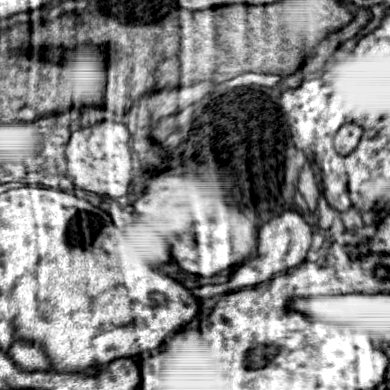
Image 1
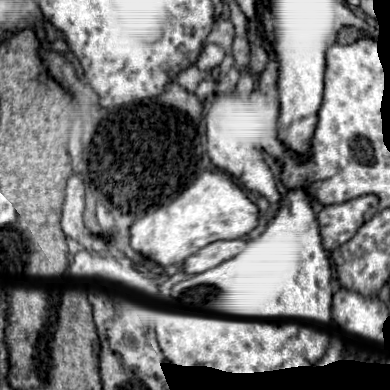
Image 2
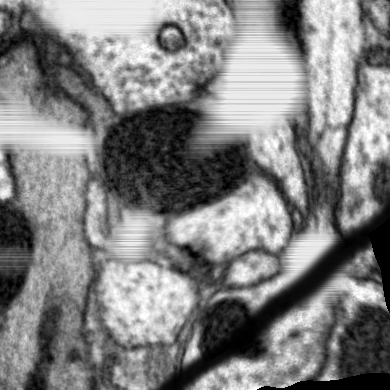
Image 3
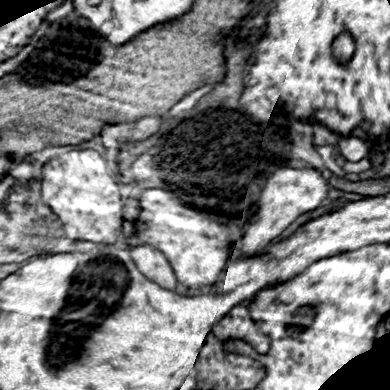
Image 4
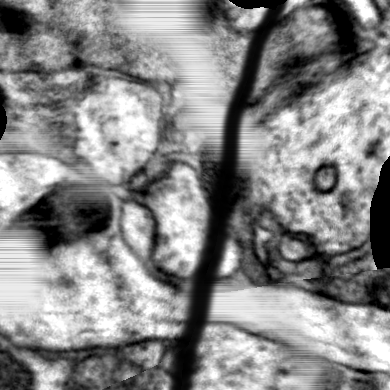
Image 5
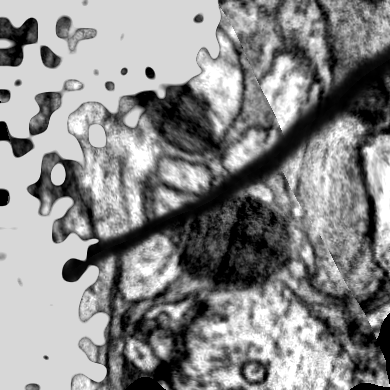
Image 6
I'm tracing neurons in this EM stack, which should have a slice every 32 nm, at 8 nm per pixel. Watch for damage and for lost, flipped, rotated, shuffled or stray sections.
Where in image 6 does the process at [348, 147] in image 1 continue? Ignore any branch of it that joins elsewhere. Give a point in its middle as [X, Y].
[253, 370]

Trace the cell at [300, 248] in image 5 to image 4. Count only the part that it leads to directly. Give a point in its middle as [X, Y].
[352, 151]

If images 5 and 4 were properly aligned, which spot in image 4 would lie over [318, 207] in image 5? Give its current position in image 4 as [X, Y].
[353, 80]

